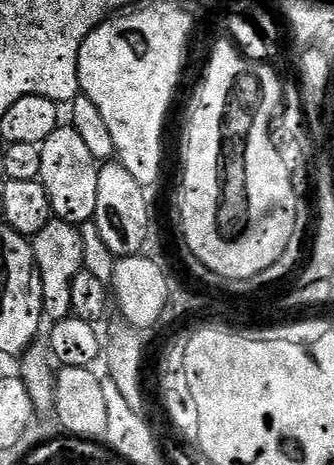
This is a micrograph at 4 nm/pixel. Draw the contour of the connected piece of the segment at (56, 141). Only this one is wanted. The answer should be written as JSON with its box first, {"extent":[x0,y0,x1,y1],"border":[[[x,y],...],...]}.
{"extent":[39,127,99,227],"border":[[[58,127],[51,135],[47,135],[40,147],[43,167],[39,180],[47,191],[47,199],[51,199],[54,218],[78,227],[85,222],[92,222],[95,191],[99,191],[99,162],[91,155],[91,151],[87,151],[79,131],[72,127]]]}

